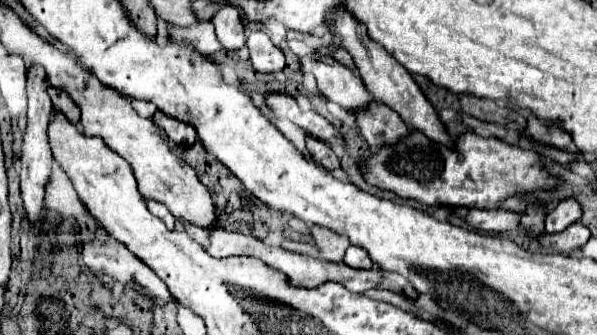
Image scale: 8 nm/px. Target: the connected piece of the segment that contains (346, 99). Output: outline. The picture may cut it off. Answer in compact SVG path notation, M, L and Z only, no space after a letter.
M312 52L304 58L302 72L310 72L316 78L318 90L344 110L364 110L372 102L364 82L334 58Z

